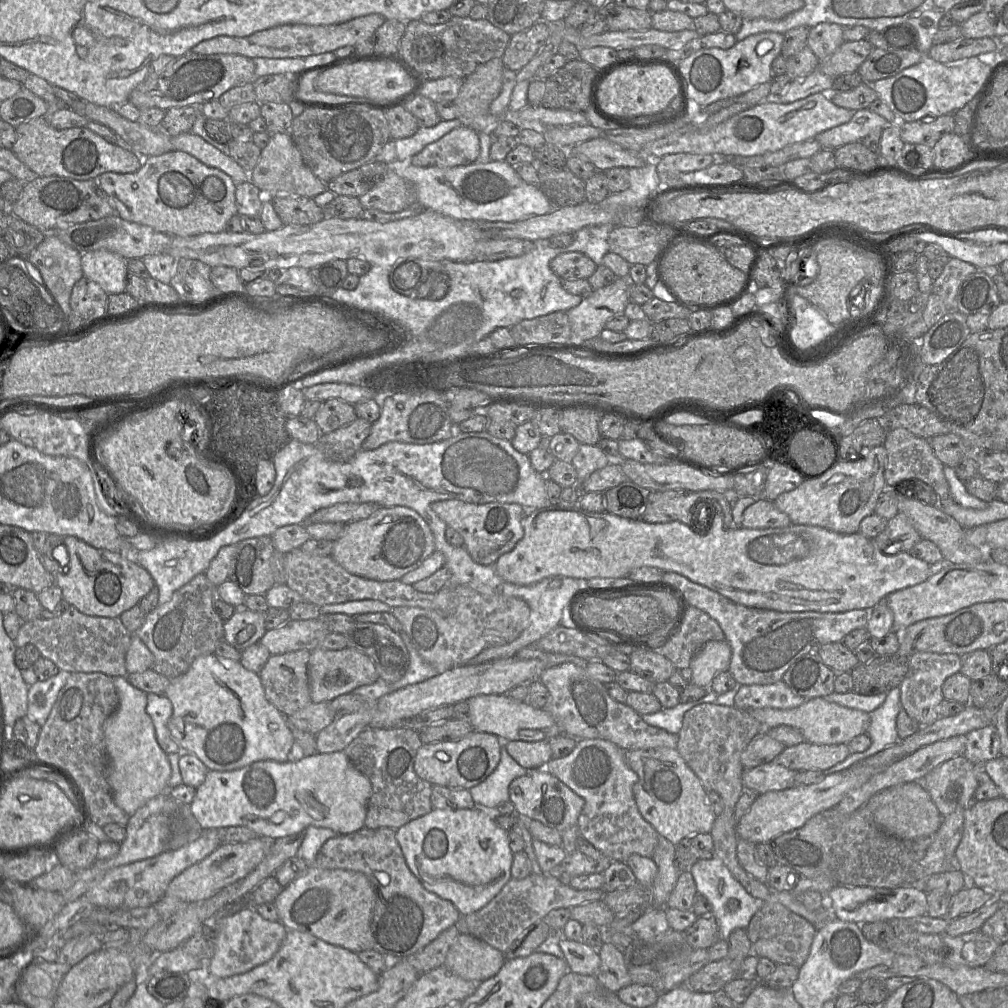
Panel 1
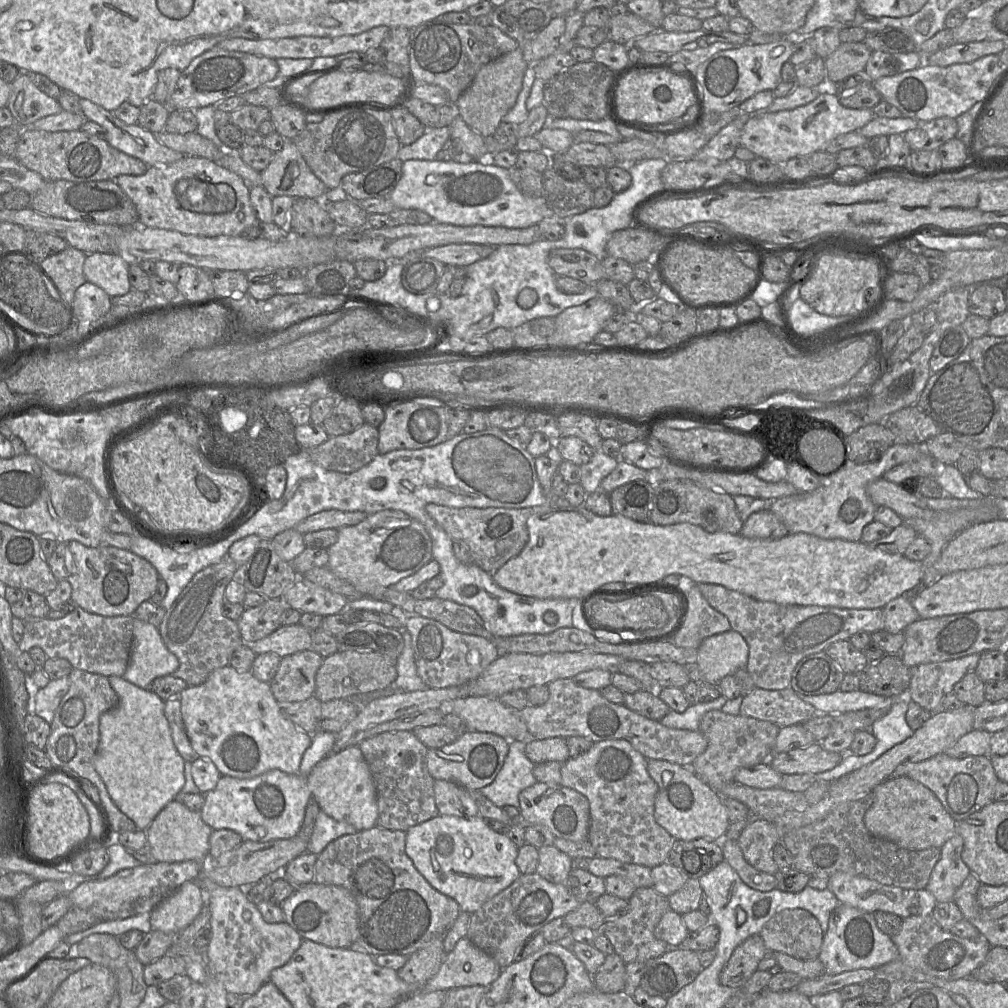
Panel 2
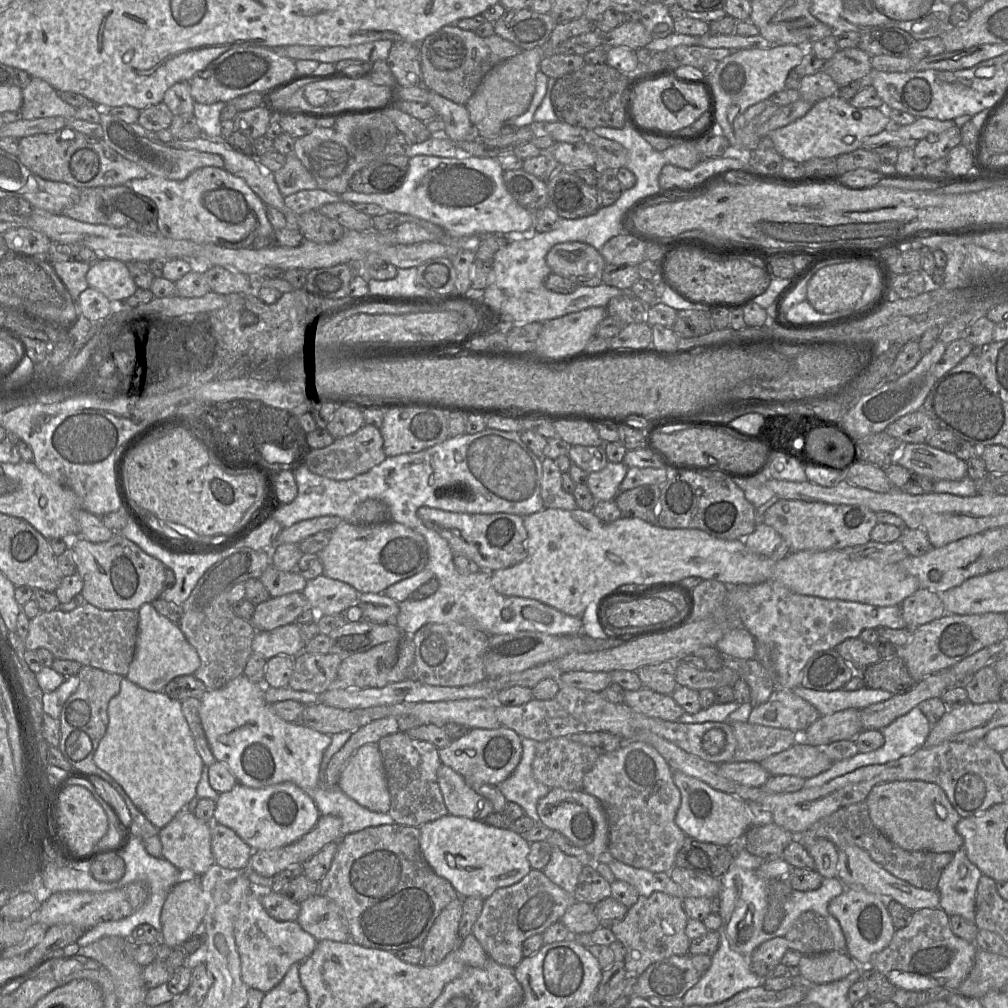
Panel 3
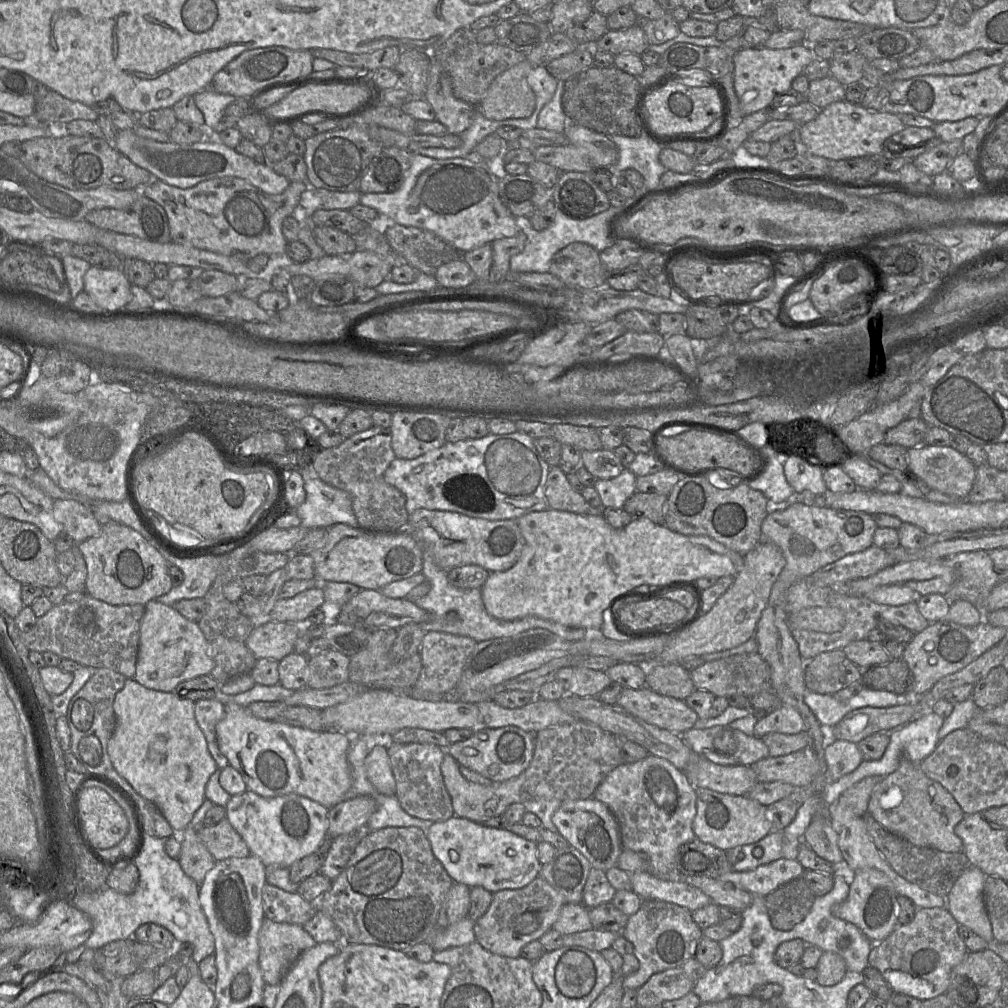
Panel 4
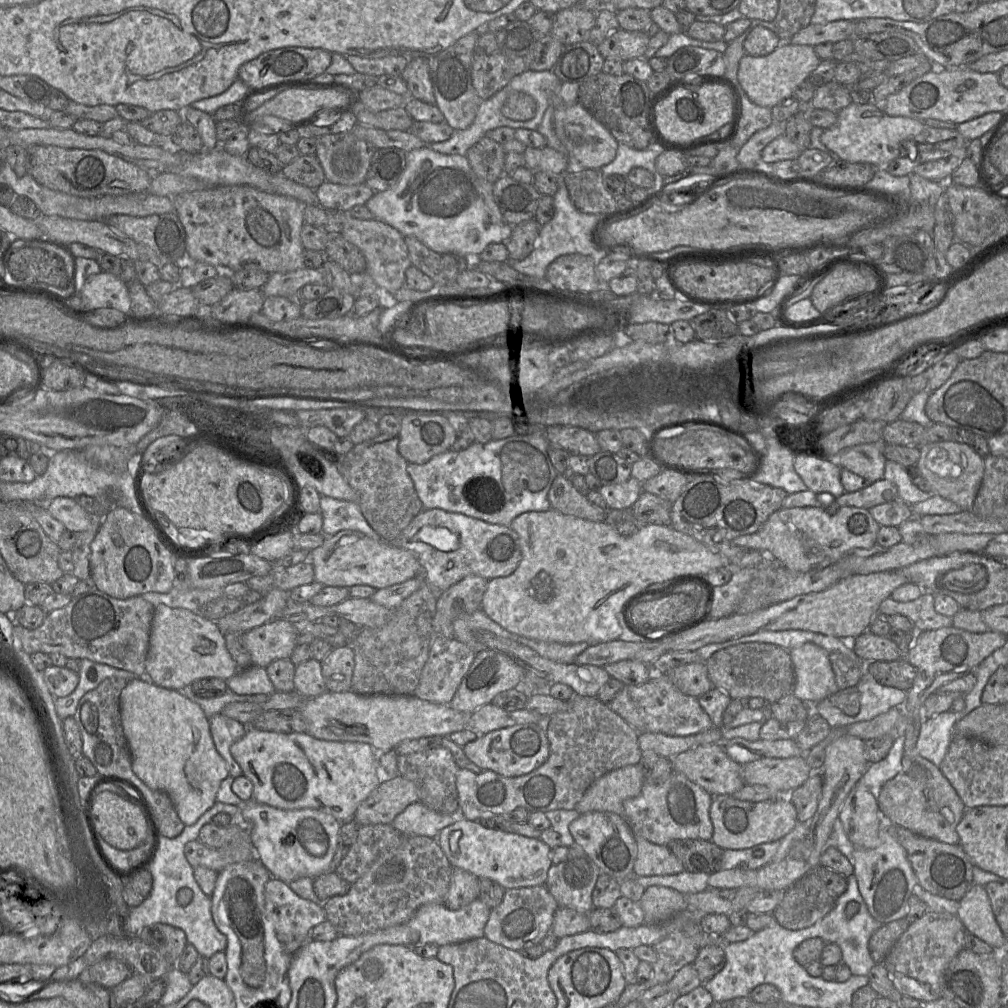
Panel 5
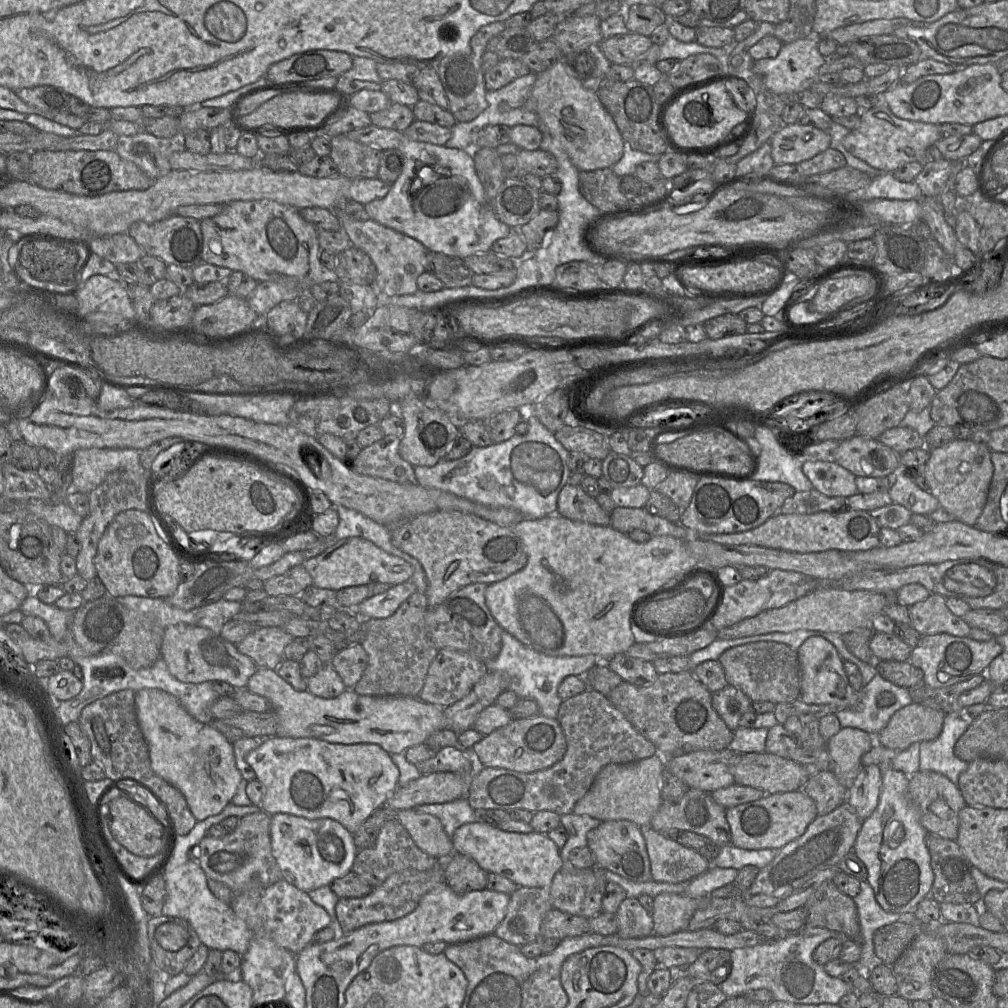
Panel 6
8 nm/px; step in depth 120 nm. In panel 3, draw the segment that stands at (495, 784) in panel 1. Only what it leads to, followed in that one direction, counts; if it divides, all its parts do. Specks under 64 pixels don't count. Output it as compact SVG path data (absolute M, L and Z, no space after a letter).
M521 738L521 743L523 751L517 768L497 787L506 801L518 804L524 815L530 817L535 824L540 824L537 803L549 793L550 788L538 782L532 774L532 763L538 742Z

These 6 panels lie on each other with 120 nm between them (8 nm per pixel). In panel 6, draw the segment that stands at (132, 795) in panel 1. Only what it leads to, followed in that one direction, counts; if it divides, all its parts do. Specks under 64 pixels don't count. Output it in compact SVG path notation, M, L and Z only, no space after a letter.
M143 688L135 692L134 700L137 720L149 747L152 770L184 795L197 821L220 813L231 802L243 779L236 766L232 743L210 724L193 718L179 700L168 692L156 688Z

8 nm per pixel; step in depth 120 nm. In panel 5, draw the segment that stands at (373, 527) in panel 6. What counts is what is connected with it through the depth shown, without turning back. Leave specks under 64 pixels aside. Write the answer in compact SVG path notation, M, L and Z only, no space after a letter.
M321 496L320 513L323 517L322 533L325 537L333 536L341 530L353 530L373 540L387 542L368 524L356 502Z

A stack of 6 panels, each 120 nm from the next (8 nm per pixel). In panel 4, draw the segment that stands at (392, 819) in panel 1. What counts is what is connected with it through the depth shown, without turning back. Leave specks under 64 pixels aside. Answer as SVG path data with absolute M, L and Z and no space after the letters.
M392 738L387 743L387 753L396 783L395 797L401 808L409 815L432 822L445 821L454 816L451 797L445 787L441 774L441 763L446 750L434 744L410 743L398 744L392 742Z

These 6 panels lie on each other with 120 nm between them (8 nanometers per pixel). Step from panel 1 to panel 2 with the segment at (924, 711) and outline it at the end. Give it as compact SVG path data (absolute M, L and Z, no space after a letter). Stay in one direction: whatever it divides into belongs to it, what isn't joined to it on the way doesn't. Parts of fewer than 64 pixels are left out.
M980 654L954 660L921 664L911 668L906 697L930 712L941 708L942 699L953 691L955 684L977 667Z

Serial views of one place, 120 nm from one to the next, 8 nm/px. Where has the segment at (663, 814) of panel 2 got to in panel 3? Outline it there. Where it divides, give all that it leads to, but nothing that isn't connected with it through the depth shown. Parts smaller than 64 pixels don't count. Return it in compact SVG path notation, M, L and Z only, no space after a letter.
M673 771L673 780L681 794L681 803L675 823L687 837L728 846L745 835L751 827L750 810L748 803L744 800L715 790L703 781L679 771Z

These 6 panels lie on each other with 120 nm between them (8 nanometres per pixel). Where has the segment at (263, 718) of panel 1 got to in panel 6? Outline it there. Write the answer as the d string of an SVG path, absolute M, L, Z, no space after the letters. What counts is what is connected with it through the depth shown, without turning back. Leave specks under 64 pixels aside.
M270 736L250 751L246 762L256 773L256 779L265 787L259 806L269 815L286 813L307 819L330 818L338 821L352 834L375 810L384 806L388 797L398 787L399 770L390 754L373 743L340 744L315 738Z

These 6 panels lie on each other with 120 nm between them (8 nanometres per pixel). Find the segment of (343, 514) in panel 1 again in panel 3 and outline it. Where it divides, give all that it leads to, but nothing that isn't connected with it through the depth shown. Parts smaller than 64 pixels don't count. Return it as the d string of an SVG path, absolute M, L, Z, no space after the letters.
M321 516L302 520L290 527L284 528L276 537L274 544L299 544L307 537L314 535L320 531L333 531L343 521L344 520L338 516Z

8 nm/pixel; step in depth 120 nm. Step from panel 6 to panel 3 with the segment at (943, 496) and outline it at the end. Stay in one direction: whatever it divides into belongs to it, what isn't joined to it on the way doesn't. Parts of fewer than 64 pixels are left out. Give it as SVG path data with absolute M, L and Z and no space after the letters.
M927 443L903 444L893 463L905 467L911 474L924 475L935 481L956 481L967 476L966 461Z

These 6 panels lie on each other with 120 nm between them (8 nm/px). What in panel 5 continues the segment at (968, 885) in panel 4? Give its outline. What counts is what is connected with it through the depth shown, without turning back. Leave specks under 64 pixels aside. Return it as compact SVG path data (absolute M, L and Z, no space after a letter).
M974 884L959 901L956 916L962 922L967 933L991 945L1002 953L1004 934L1001 931L990 900L983 886Z

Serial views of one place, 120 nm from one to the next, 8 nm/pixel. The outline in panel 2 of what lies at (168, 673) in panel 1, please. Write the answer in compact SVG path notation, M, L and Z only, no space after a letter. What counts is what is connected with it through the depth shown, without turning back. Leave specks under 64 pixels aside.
M227 554L218 563L209 565L197 572L174 603L166 609L166 613L158 626L167 649L179 660L178 669L171 675L183 679L188 685L200 685L208 679L215 669L230 665L232 654L244 644L237 621L225 617L222 613L226 586L233 579L239 566Z

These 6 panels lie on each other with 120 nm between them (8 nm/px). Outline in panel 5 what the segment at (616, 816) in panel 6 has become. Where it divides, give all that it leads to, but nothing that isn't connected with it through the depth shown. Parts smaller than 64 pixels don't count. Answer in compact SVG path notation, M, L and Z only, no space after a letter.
M639 764L612 770L593 782L574 809L580 814L612 812L623 817L623 802L639 795L644 782Z

